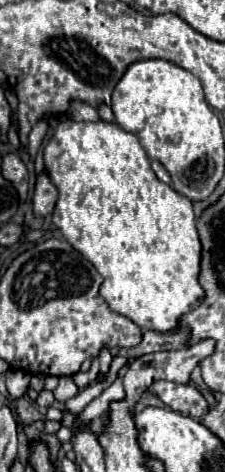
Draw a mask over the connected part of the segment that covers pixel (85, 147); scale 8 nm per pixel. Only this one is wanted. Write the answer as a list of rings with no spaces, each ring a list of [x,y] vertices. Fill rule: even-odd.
[[[63,120],[63,122],[57,124],[51,142],[53,144],[45,146],[45,168],[49,172],[51,182],[59,190],[59,200],[55,204],[55,210],[53,210],[53,224],[63,232],[67,242],[71,242],[71,246],[75,246],[75,250],[79,250],[97,268],[97,272],[103,276],[103,284],[99,288],[99,294],[105,298],[105,302],[109,304],[109,308],[113,312],[117,312],[121,316],[127,316],[141,330],[153,330],[153,332],[161,332],[161,334],[169,334],[169,332],[181,330],[181,316],[191,312],[193,308],[197,308],[203,302],[203,298],[205,298],[205,290],[199,284],[201,250],[203,248],[201,248],[201,240],[199,240],[199,232],[197,232],[197,218],[195,218],[195,212],[193,212],[193,202],[189,198],[185,198],[183,194],[177,194],[171,186],[167,186],[167,184],[157,180],[157,176],[151,170],[149,156],[145,154],[145,150],[139,144],[137,136],[121,130],[117,124]]]

